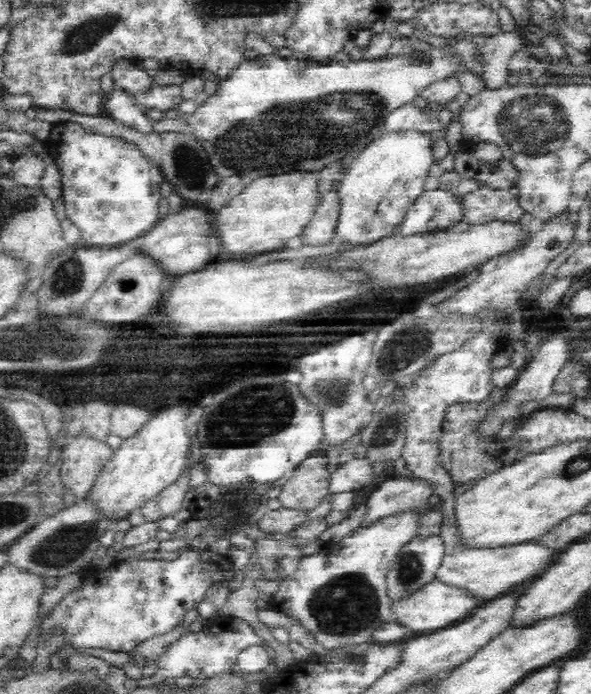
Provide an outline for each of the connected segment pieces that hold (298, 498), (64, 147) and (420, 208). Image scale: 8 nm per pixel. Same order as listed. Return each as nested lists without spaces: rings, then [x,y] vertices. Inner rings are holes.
[[[310,455],[304,459],[281,488],[280,507],[304,514],[318,508],[330,492],[326,464],[327,455]]]
[[[56,123],[44,146],[59,166],[67,216],[80,230],[80,245],[118,244],[142,236],[160,219],[159,185],[166,180],[165,174],[133,141],[90,132],[76,123]]]
[[[439,188],[427,190],[409,208],[400,234],[410,236],[441,231],[460,223],[466,215],[465,201],[457,192]]]

